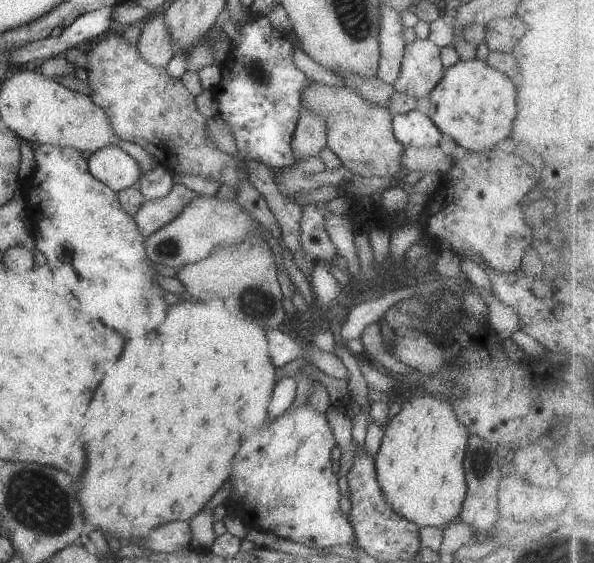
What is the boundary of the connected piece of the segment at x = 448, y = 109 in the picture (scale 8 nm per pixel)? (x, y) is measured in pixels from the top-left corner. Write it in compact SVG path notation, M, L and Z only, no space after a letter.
M477 57L458 61L444 70L443 78L429 93L428 116L443 134L452 136L456 144L469 151L482 153L496 148L496 142L504 140L512 130L512 120L516 116L516 86L500 71L494 70L486 61Z

